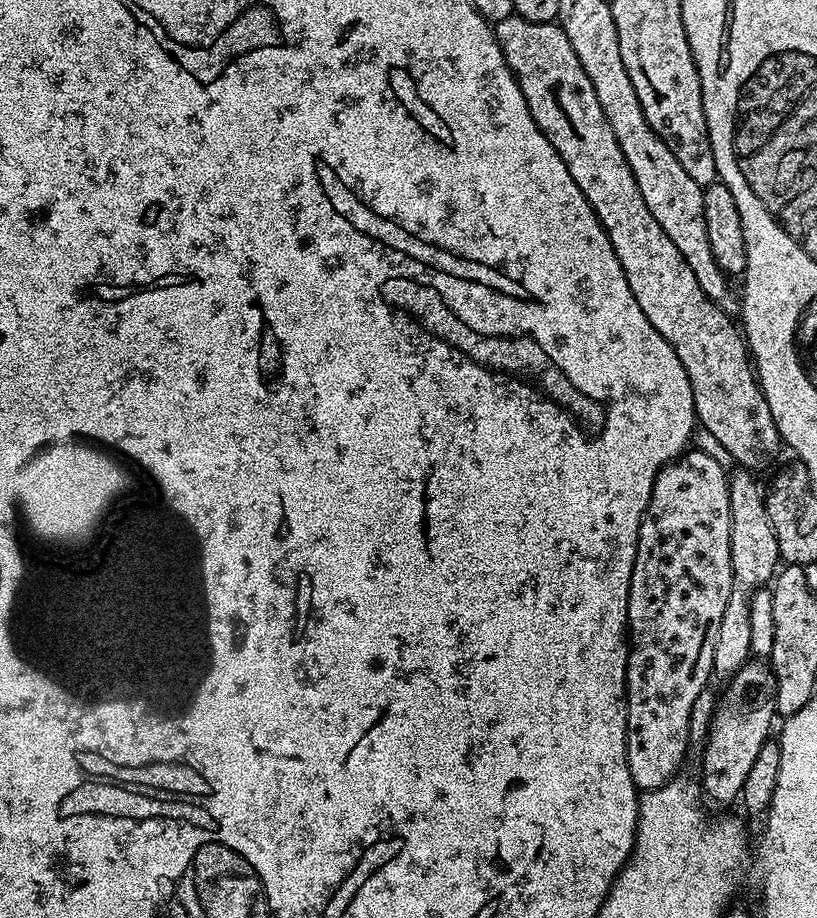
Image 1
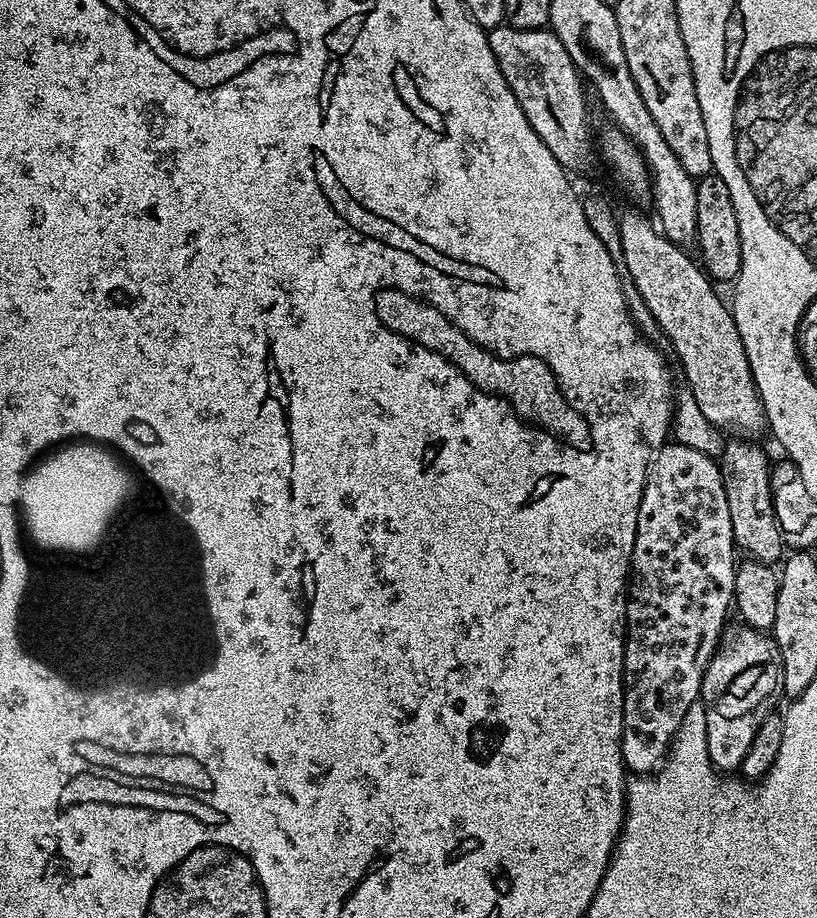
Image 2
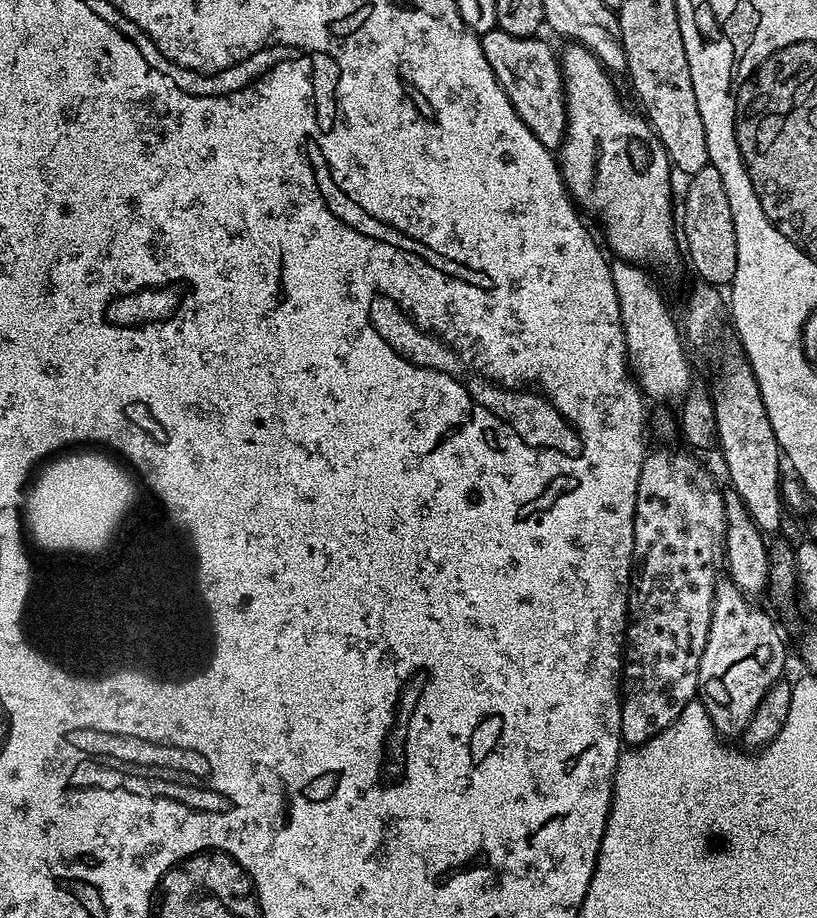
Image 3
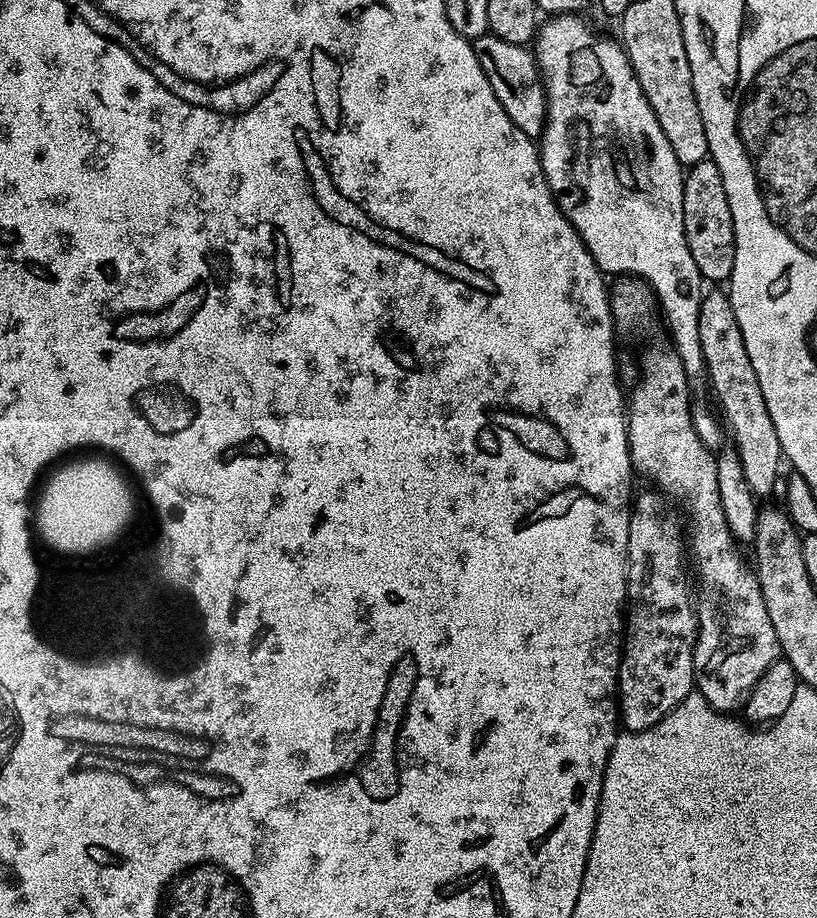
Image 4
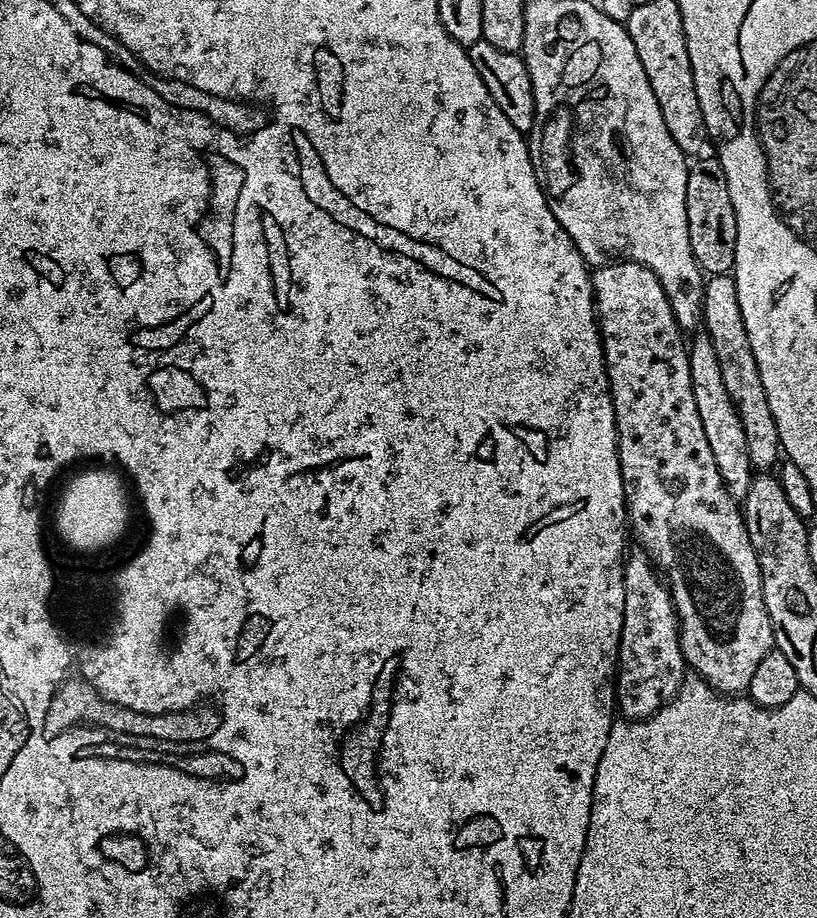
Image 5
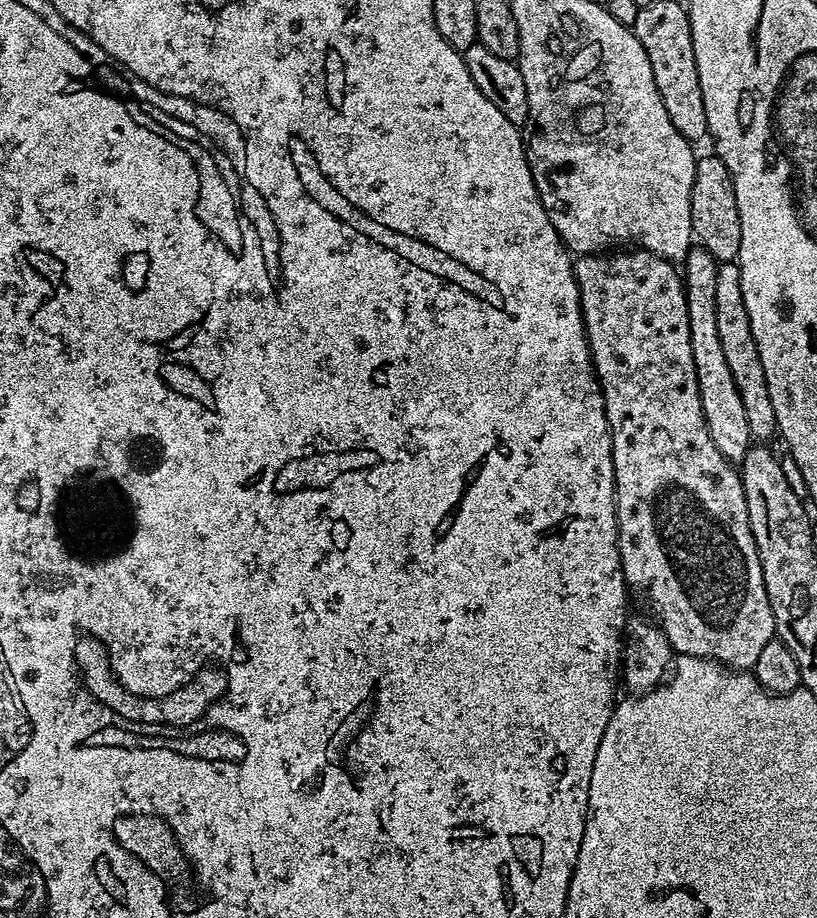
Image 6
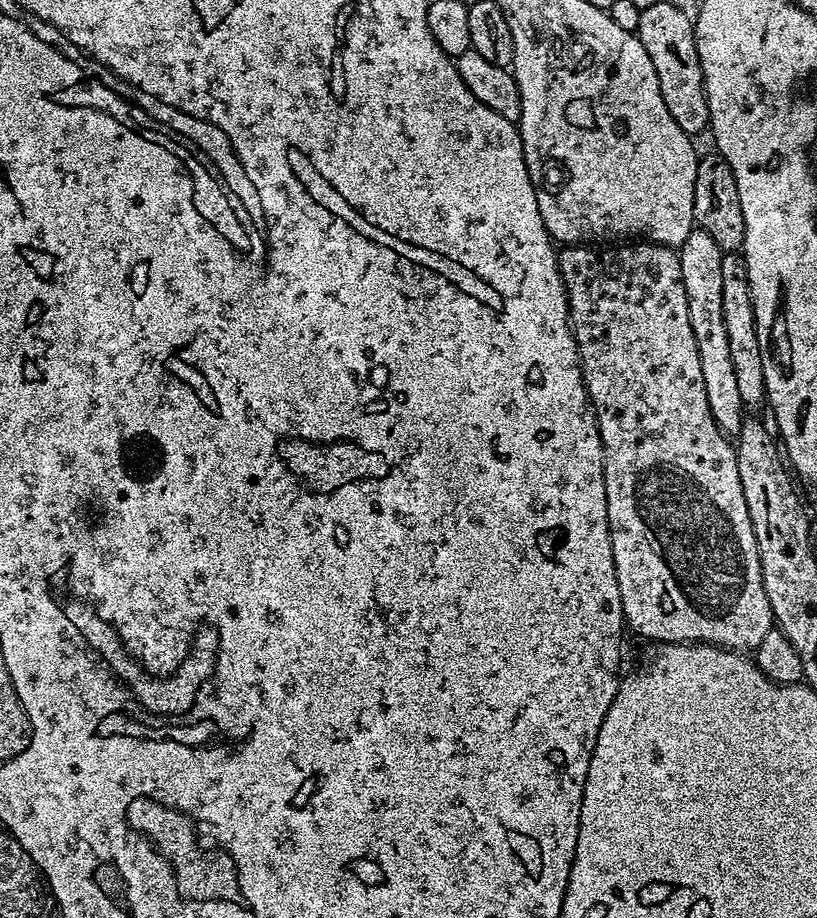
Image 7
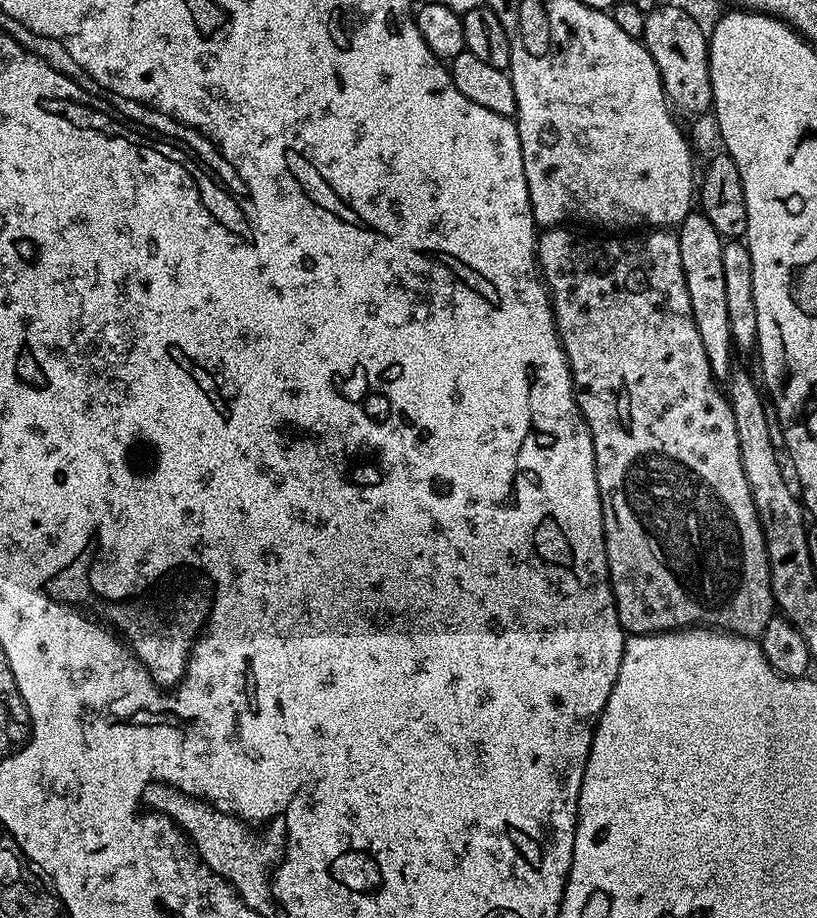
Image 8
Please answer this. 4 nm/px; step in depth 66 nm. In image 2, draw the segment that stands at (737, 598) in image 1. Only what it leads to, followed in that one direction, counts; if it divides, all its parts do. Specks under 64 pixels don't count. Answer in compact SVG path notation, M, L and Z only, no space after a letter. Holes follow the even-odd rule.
M732 438L724 445L724 453L718 457L720 473L722 474L722 486L726 490L726 502L730 505L730 522L734 526L734 538L737 549L745 557L753 560L761 560L769 566L775 565L785 555L786 548L782 543L782 537L775 517L774 502L771 492L772 468L768 464L768 456L760 448L755 448L755 443L744 438Z

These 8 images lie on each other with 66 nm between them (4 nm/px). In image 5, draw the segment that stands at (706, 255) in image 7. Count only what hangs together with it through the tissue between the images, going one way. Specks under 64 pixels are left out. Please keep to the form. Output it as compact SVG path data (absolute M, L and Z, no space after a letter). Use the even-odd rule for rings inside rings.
M703 334L692 337L688 344L688 357L690 386L694 386L694 406L698 406L698 418L702 418L702 430L706 430L706 442L710 442L710 451L714 454L714 462L718 466L718 474L722 474L726 490L738 502L743 502L750 490L754 469L746 450L742 420L738 418L734 402L730 402L730 394L726 394L726 385L722 383L722 369L718 366L718 354L714 354L710 338Z

